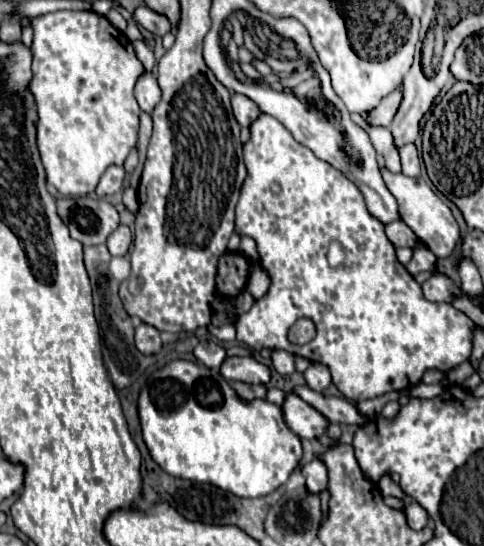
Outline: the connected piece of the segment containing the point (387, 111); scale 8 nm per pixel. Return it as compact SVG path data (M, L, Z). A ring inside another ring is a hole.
M400 89L394 91L394 93L390 93L388 97L384 97L384 99L380 101L380 105L374 107L374 109L368 113L368 117L366 117L368 125L370 125L370 127L388 127L388 125L392 123L392 117L394 117L398 105L400 105L400 99L402 99Z

